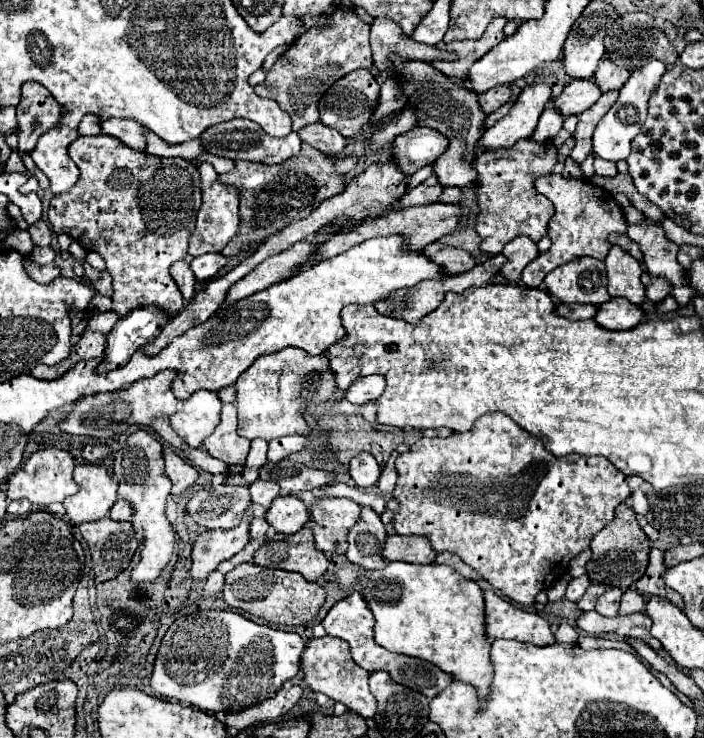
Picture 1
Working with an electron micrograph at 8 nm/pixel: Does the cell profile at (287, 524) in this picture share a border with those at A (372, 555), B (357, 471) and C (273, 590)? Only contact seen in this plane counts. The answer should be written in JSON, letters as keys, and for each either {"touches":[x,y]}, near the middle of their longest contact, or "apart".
{"A":"apart","B":"apart","C":"apart"}

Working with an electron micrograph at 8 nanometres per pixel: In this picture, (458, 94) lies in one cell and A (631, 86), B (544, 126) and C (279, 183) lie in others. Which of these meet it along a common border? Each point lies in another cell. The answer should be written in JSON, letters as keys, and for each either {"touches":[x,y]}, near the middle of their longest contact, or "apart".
{"A":"apart","B":"apart","C":"apart"}

